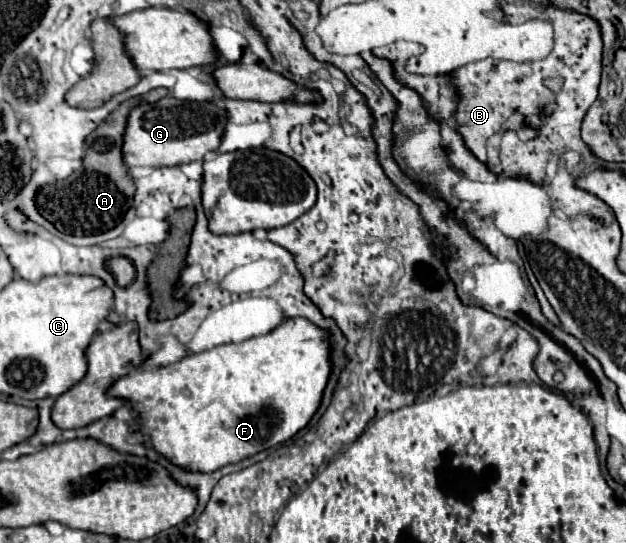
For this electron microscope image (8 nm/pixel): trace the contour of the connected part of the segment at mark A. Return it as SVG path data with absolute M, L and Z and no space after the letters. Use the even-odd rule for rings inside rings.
M138 98L122 102L110 116L86 138L84 152L84 174L76 174L76 178L62 180L56 184L44 184L36 194L38 212L56 226L56 230L64 234L98 234L114 228L124 212L130 208L130 200L134 196L134 182L128 176L126 164L122 160L122 132L126 126L128 110L138 104Z

